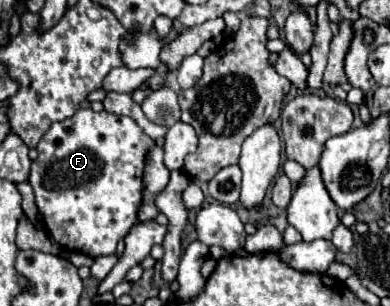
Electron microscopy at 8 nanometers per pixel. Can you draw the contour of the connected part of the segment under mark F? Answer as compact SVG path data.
M81 108L79 112L75 112L75 116L51 124L51 128L37 144L39 156L33 162L29 174L29 184L35 192L35 204L51 238L63 248L87 254L91 258L113 254L117 250L117 242L137 222L145 156L153 146L155 142L139 128L139 124L135 124L135 120L105 110L93 112L91 108Z

